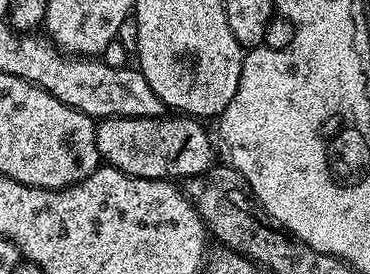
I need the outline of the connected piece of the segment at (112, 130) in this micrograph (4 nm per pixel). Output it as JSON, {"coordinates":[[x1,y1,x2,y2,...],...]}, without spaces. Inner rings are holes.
{"coordinates":[[188,115,168,117,103,117,96,122,97,146,104,164,114,165,128,177,146,177,148,181,195,177,210,172,214,164,213,145,200,120]]}

